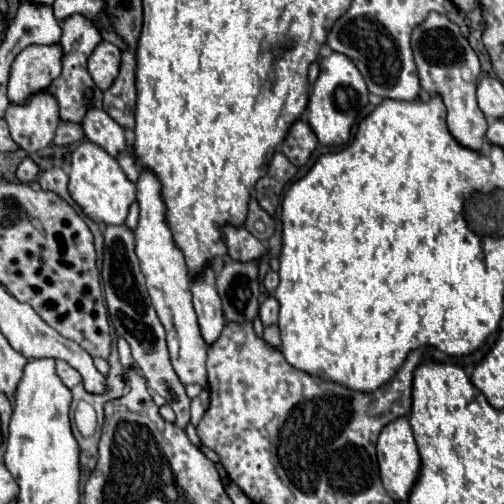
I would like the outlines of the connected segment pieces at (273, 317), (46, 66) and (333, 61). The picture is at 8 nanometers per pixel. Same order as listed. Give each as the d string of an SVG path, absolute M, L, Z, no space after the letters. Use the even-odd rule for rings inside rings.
M268 296L262 306L260 306L260 318L264 322L264 326L270 326L270 324L276 324L278 322L278 300L274 296Z
M32 44L24 48L10 72L8 80L8 98L14 104L22 104L28 96L46 90L50 82L60 76L62 68L62 48L60 44Z
M332 52L330 56L320 60L320 74L314 82L312 94L310 94L310 116L308 124L312 126L314 134L318 134L320 144L324 146L342 146L350 138L350 128L360 112L360 108L368 104L368 90L364 84L364 78L360 76L360 70L348 60L348 56L340 56L340 52Z

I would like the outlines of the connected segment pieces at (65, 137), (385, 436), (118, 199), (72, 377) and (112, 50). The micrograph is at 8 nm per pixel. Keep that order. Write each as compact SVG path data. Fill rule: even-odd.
M61 121L54 136L54 144L68 146L72 142L80 142L84 137L81 124Z
M406 416L396 418L384 426L376 442L376 456L378 456L378 468L382 472L384 490L392 496L392 500L406 500L420 472L420 454L418 454L418 448L412 436L412 428Z
M82 142L72 152L72 168L70 168L70 194L74 202L98 224L124 224L128 216L130 204L136 200L136 186L128 180L120 164L114 156L110 156L104 148L92 142Z
M56 360L56 372L58 372L60 380L62 380L68 388L74 388L76 384L82 382L80 372L76 372L76 370L74 370L68 362L64 362L64 360Z
M100 42L88 58L88 72L100 90L108 90L120 70L120 50L110 42Z

